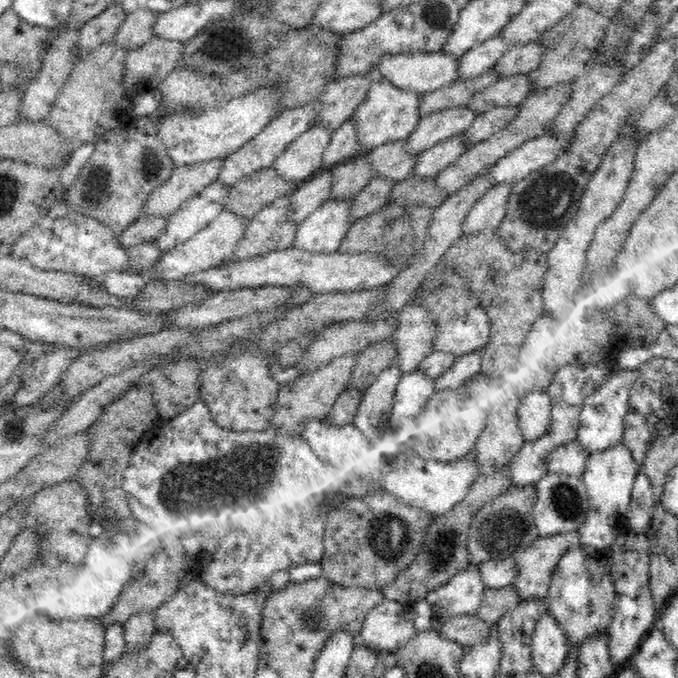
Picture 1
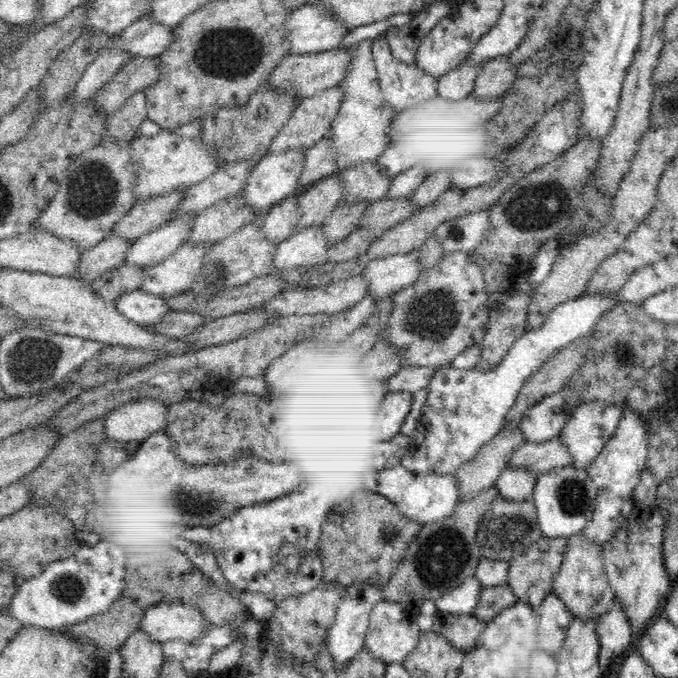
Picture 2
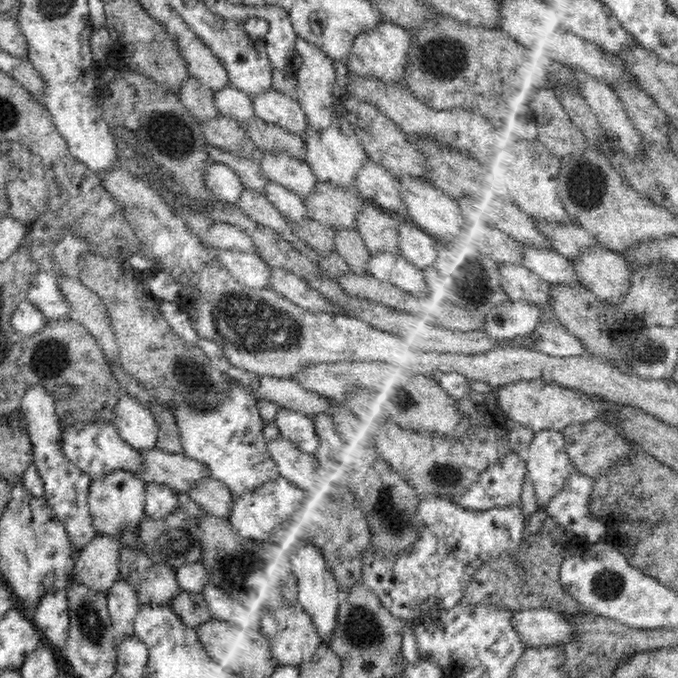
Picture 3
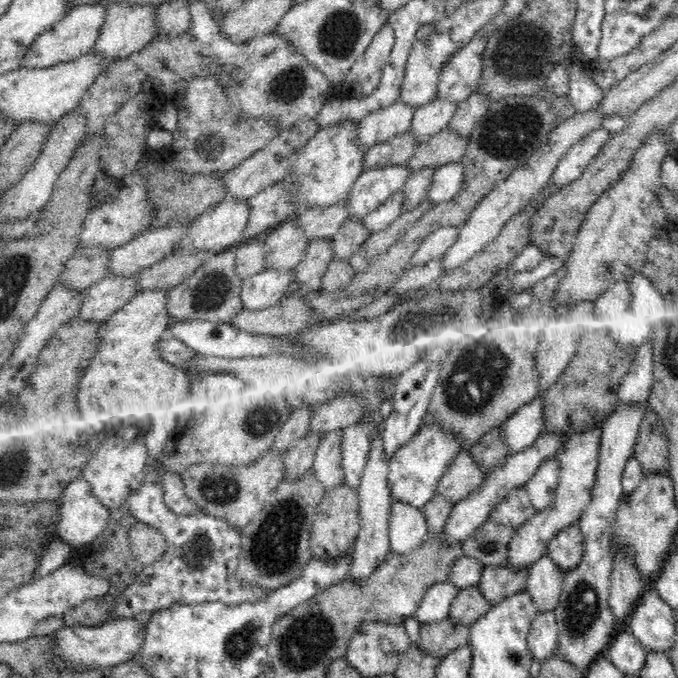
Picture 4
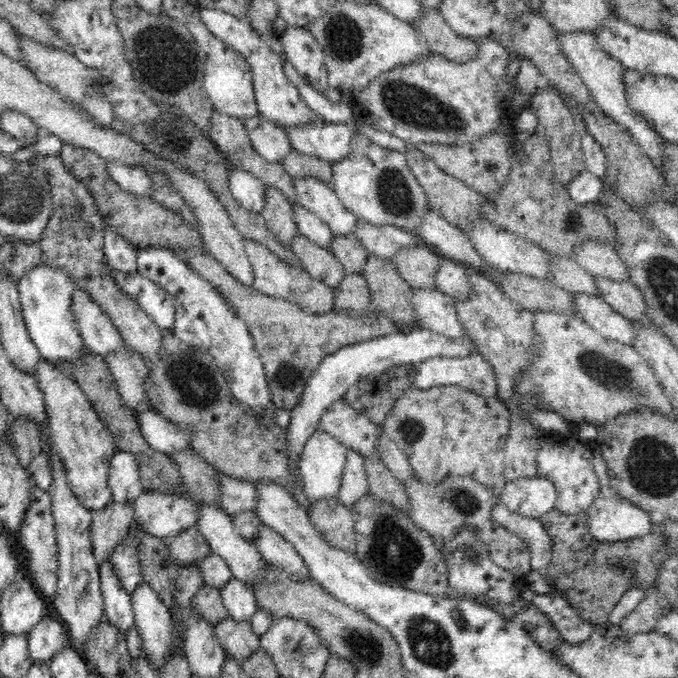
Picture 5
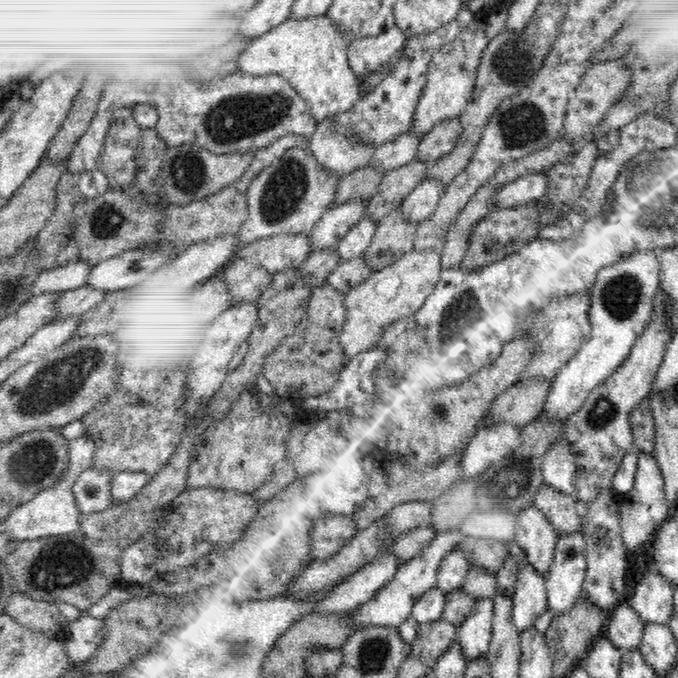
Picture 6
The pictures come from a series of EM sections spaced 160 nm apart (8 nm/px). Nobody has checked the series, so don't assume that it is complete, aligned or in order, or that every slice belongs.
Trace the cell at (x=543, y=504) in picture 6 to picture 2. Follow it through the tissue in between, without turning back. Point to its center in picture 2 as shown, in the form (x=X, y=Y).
(x=580, y=583)

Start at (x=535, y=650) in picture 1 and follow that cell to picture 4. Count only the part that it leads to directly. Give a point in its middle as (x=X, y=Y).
(x=544, y=583)

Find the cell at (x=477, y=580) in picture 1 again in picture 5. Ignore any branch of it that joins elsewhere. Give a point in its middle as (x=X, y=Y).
(x=240, y=600)

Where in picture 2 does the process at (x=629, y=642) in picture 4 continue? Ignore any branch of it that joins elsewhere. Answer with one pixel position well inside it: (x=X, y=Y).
(x=636, y=677)

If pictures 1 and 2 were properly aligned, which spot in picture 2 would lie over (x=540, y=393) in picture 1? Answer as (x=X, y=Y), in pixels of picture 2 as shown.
(x=546, y=390)

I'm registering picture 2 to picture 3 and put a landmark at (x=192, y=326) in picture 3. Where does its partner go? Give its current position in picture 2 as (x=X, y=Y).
(x=483, y=321)

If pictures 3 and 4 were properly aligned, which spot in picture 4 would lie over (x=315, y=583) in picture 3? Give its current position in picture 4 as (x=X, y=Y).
(x=357, y=589)

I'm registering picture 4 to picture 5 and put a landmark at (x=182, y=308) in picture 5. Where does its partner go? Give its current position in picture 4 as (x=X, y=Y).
(x=502, y=308)

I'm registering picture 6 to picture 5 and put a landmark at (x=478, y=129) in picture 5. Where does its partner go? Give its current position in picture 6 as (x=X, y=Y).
(x=203, y=126)

